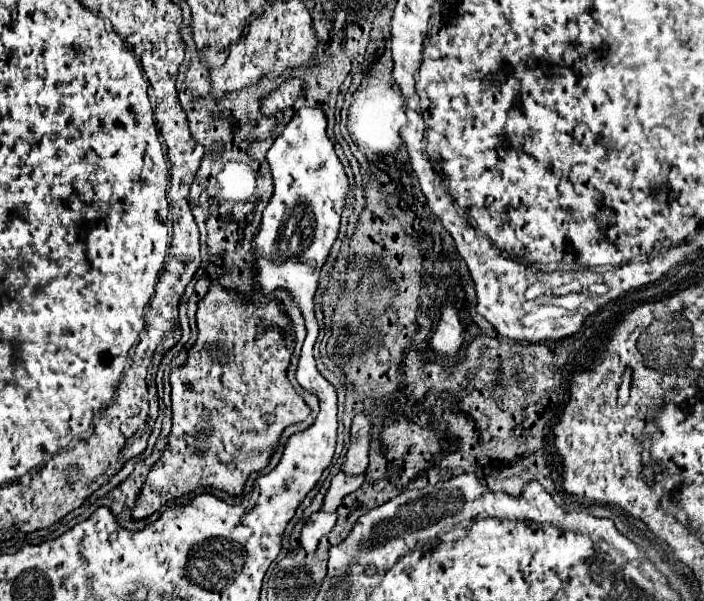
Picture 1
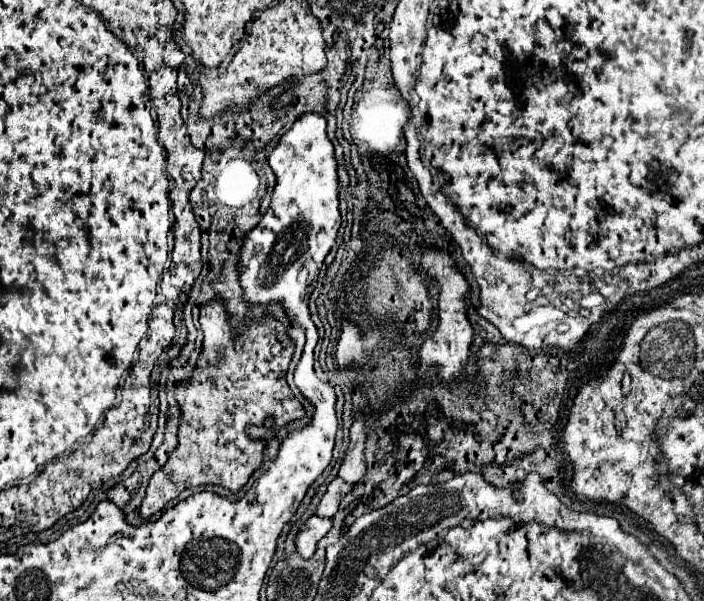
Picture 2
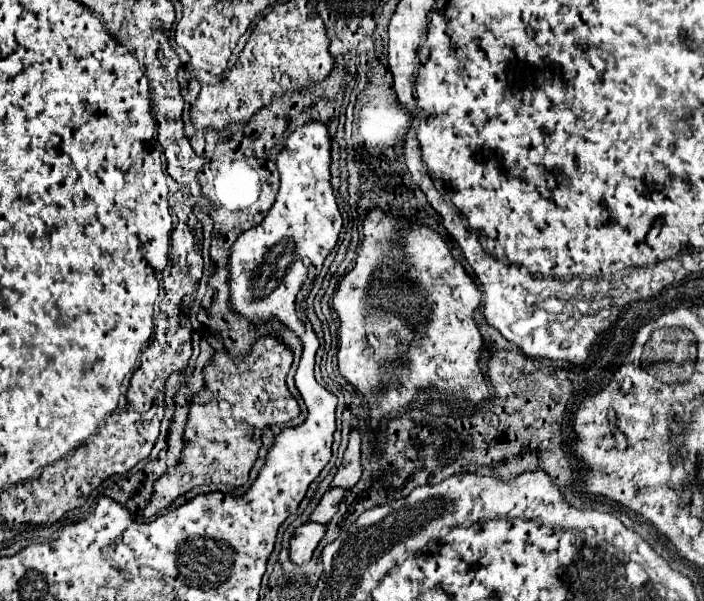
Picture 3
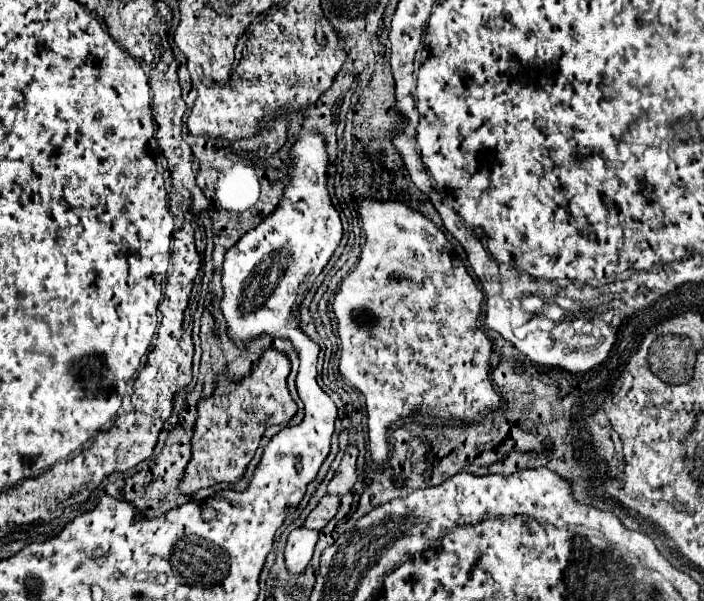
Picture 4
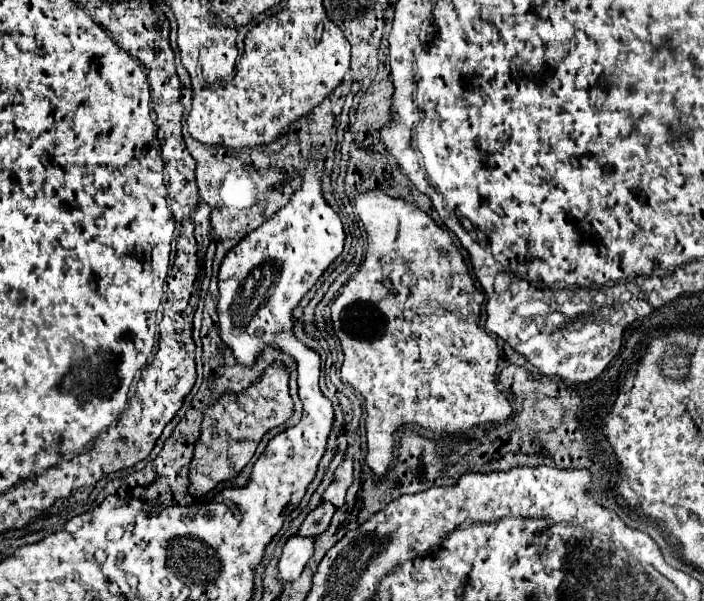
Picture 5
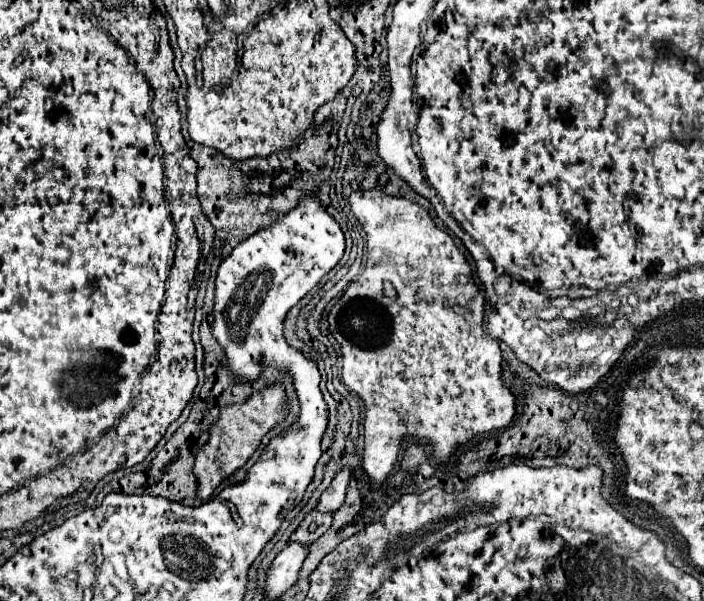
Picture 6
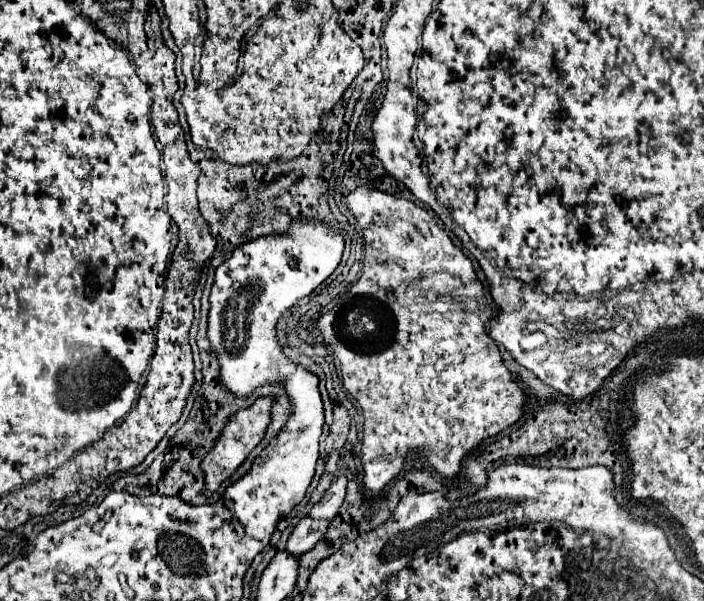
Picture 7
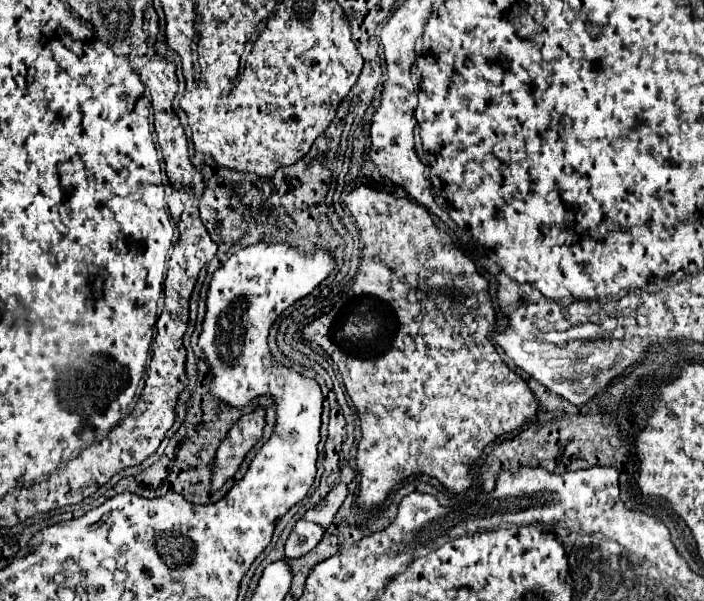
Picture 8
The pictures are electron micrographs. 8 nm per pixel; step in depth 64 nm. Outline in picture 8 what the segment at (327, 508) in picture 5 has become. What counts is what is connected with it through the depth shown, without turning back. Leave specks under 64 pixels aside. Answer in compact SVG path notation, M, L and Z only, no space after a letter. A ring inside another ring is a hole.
M298 520L292 534L286 540L286 558L292 560L308 554L322 540L322 534L324 534L324 528L320 528L318 524Z

